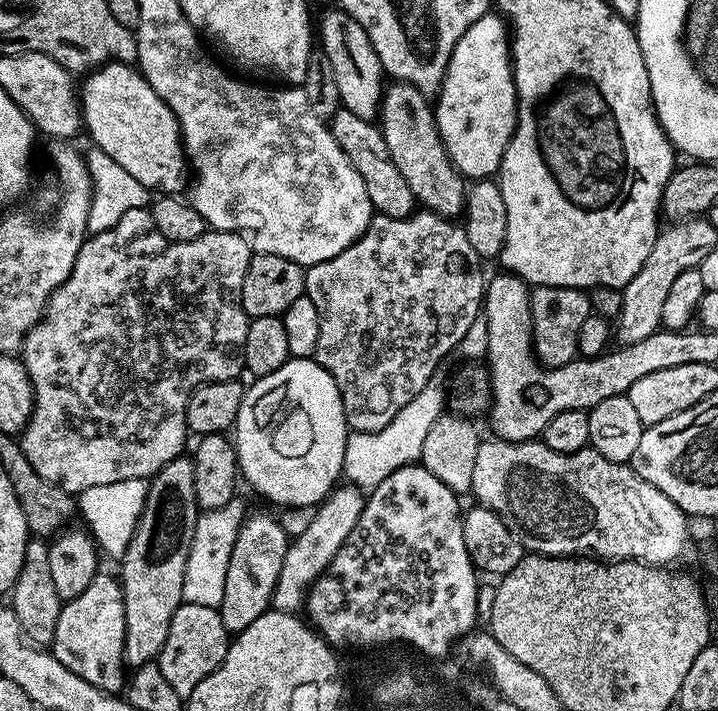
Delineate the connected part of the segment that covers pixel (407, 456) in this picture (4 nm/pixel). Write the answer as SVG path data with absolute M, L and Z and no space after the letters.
M439 383L426 385L398 414L394 414L392 421L380 430L373 432L352 432L346 442L344 455L343 479L347 483L355 484L361 490L371 490L388 478L394 470L406 464L415 464L422 454L422 446L426 443L426 433L430 426L438 422L438 418L446 408L446 392Z

